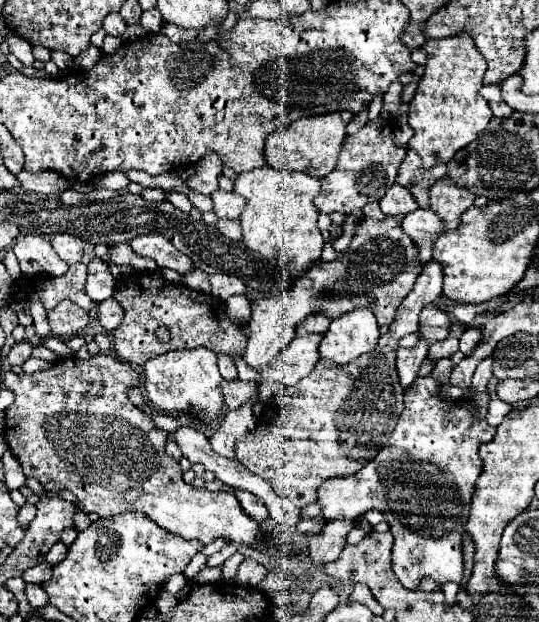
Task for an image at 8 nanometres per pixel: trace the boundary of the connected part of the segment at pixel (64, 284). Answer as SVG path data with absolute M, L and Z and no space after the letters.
M74 264L64 276L52 278L32 278L30 288L32 292L40 294L40 300L46 310L52 310L58 302L70 298L74 304L78 304L84 310L92 310L96 306L94 300L90 300L84 292L84 282L86 282L86 266L84 264Z

